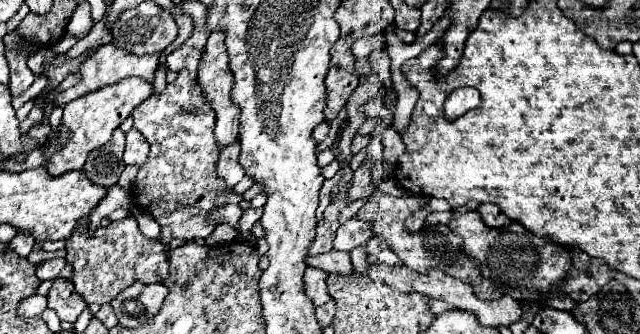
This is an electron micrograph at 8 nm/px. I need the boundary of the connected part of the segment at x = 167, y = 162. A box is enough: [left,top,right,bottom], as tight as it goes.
[133,71,233,245]

